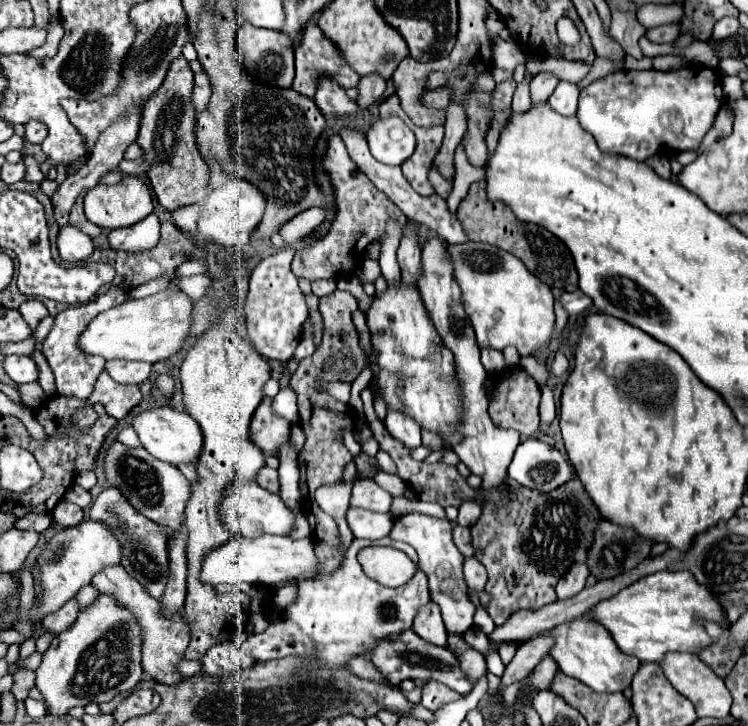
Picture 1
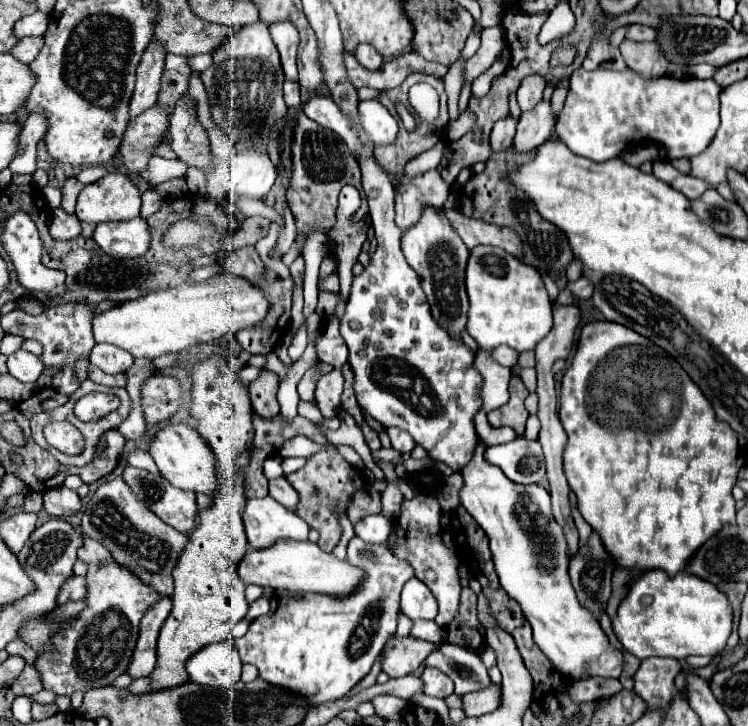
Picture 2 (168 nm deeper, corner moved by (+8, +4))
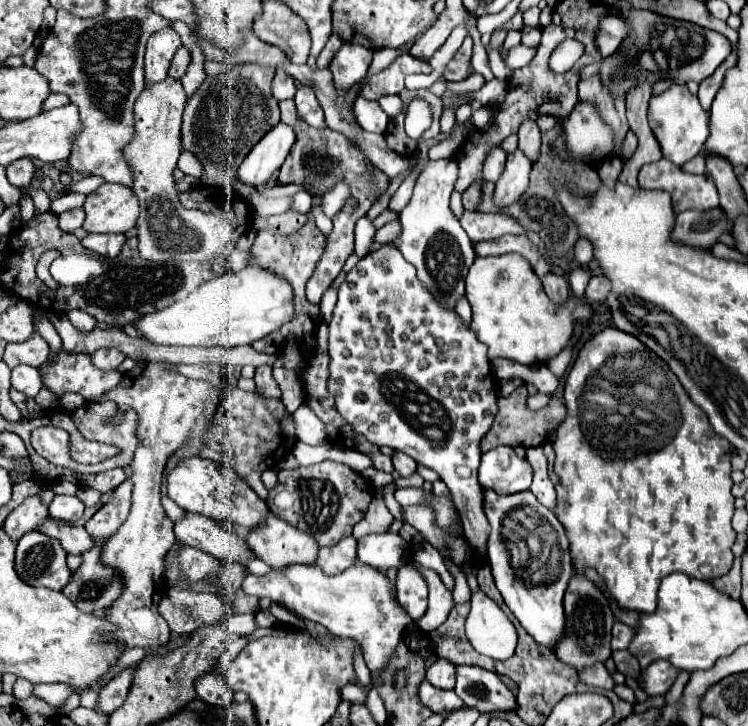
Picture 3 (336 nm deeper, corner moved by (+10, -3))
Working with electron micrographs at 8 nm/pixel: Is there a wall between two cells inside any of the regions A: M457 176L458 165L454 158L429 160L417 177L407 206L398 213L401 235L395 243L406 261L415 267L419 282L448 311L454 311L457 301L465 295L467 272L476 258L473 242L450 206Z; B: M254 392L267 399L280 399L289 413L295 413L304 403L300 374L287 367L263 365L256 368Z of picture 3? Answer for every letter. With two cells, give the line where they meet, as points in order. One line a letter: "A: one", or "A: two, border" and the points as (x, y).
A: one
B: two, border (272, 367), (271, 376), (280, 391), (280, 398)

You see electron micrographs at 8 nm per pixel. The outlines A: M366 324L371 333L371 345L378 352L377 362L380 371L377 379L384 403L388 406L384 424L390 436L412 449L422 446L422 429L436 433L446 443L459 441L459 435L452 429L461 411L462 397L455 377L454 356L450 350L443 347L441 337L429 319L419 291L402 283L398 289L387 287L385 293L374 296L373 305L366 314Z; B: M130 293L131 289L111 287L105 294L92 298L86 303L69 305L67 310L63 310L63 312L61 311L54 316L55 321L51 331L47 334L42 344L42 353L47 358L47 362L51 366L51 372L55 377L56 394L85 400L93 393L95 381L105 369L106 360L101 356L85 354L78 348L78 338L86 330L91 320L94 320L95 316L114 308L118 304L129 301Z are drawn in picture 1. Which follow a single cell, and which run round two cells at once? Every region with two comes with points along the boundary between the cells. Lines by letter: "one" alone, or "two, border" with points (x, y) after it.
A: two, border (388, 409), (391, 408), (409, 415), (422, 428)
B: one

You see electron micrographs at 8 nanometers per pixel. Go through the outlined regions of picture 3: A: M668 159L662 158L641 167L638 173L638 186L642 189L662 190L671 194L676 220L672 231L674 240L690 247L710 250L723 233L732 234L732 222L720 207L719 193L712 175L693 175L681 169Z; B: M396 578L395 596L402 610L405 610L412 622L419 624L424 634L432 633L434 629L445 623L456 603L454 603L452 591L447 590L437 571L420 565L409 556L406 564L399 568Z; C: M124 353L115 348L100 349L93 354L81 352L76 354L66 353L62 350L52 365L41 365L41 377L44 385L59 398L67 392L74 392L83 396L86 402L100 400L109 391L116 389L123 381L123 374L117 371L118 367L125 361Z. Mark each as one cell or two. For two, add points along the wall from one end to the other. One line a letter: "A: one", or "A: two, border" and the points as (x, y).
A: two, border (719, 206), (704, 210), (688, 208), (676, 214)
B: two, border (406, 564), (408, 563), (416, 569), (427, 588), (427, 608), (418, 621)
C: two, border (90, 354), (90, 361), (99, 369), (116, 370)

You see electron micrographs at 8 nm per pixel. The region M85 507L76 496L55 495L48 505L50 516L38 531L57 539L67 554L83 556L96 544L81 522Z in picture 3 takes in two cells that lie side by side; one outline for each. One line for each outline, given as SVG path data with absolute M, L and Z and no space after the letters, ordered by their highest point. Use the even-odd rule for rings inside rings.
M55 495L48 505L52 519L65 523L81 523L86 505L76 496Z
M49 516L38 527L38 531L57 539L65 549L65 552L71 555L83 556L86 551L93 549L96 544L95 540L87 533L82 522L78 524L65 523Z

